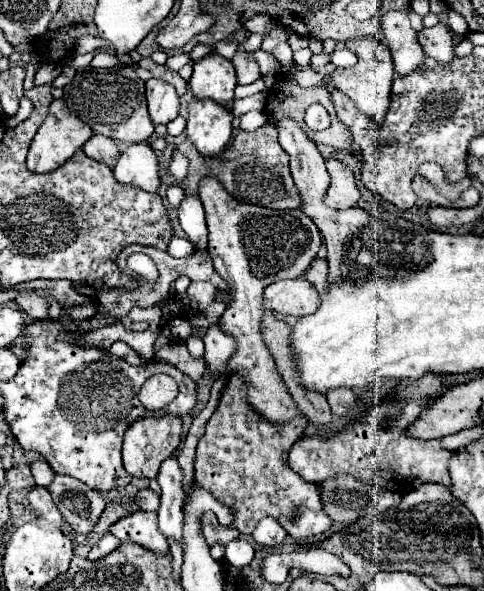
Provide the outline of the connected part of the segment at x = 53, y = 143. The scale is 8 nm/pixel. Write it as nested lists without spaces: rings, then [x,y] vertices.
[[[53,100],[51,106],[49,106],[49,114],[47,118],[43,120],[41,128],[37,130],[33,142],[31,142],[31,148],[29,148],[29,154],[27,154],[27,168],[31,172],[49,172],[49,170],[55,170],[59,168],[69,156],[73,156],[73,152],[77,148],[81,148],[89,138],[93,136],[93,130],[83,122],[79,120],[67,106],[63,100]]]

